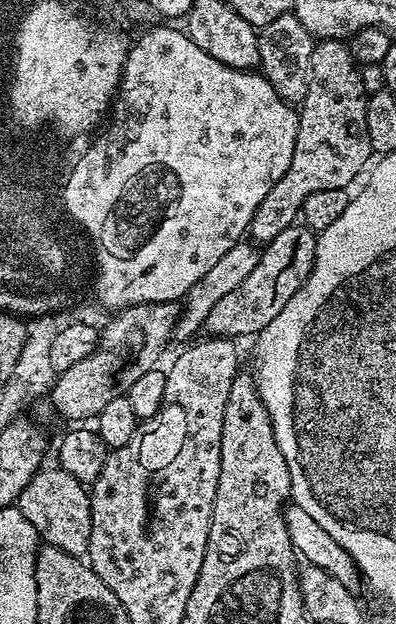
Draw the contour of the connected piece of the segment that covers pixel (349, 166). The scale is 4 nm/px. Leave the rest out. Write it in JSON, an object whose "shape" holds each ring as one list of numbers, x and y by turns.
{"shape":[[317,40,311,53,311,86,305,100,299,104,291,166,287,166,287,174,271,186,263,202,259,202,259,210,255,210,255,218,249,223,248,235,258,245,268,244,275,234,293,225,301,215,303,202,307,202,311,194,319,194,319,190,348,189,349,183,361,171,366,171,369,156,374,155,368,137,367,106,361,68,354,62,348,43]]}

